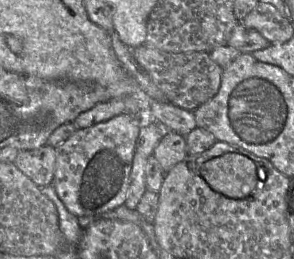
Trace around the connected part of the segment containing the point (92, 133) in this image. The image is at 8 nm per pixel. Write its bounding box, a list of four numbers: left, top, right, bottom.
[52,112,140,218]

